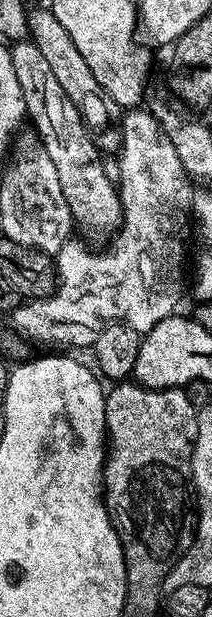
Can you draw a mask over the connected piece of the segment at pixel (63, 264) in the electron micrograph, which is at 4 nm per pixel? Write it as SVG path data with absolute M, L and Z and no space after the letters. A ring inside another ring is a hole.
M131 108L122 115L119 124L119 149L117 151L119 157L119 178L117 174L117 189L119 191L119 199L121 200L121 208L123 209L123 221L119 223L117 233L110 239L109 245L98 254L95 250L90 250L82 241L69 240L63 247L59 249L57 257L54 259L57 271L57 285L54 290L45 298L35 299L39 303L39 314L43 314L43 318L47 318L47 339L42 345L47 348L63 348L59 346L87 346L94 347L95 335L102 332L104 326L113 322L123 322L127 326L135 327L140 336L148 334L157 324L161 324L161 320L172 317L176 313L175 305L179 302L179 293L183 290L183 225L192 221L191 213L191 196L193 193L192 179L188 178L183 160L177 156L175 151L175 143L169 140L169 136L165 136L165 132L161 128L158 121L146 108Z

